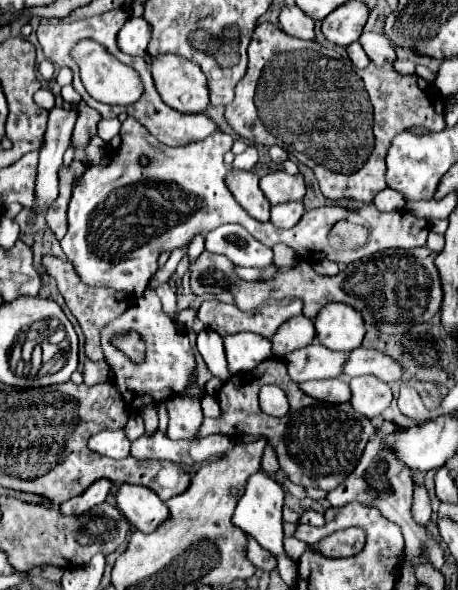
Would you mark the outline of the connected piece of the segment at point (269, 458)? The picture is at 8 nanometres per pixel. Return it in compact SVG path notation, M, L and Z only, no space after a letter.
M269 445L265 447L263 459L261 459L261 467L263 467L263 471L265 471L265 473L269 473L269 475L275 475L275 473L279 471L279 463L277 463L275 453L273 453L273 449L271 449Z

